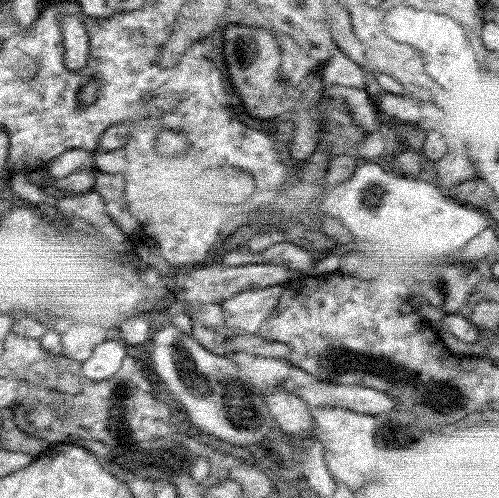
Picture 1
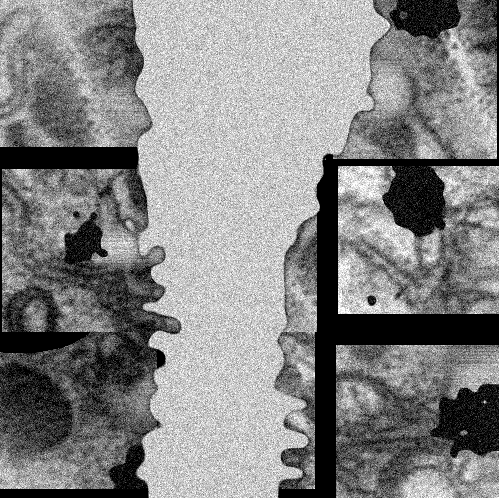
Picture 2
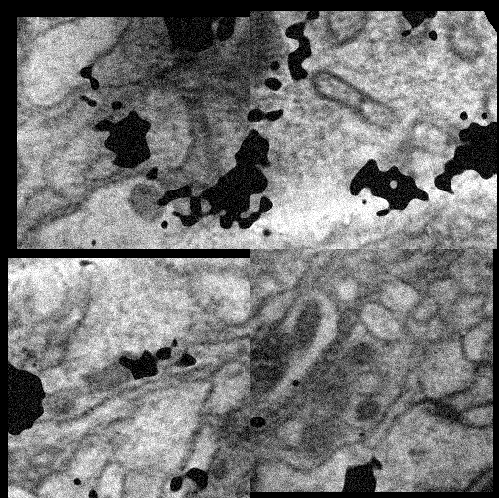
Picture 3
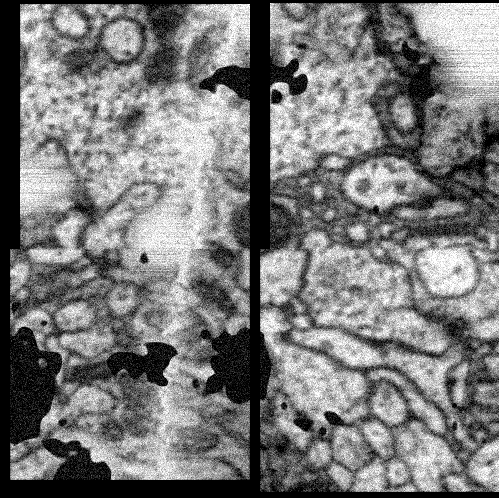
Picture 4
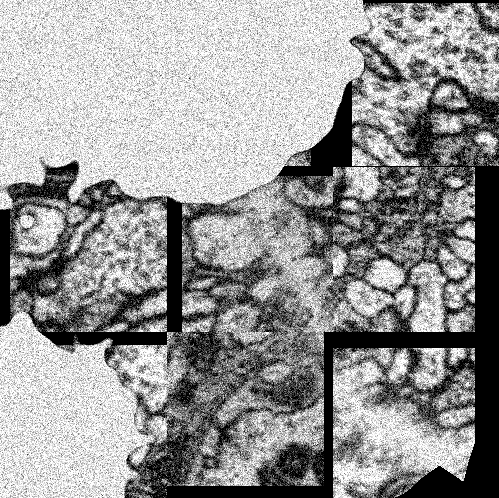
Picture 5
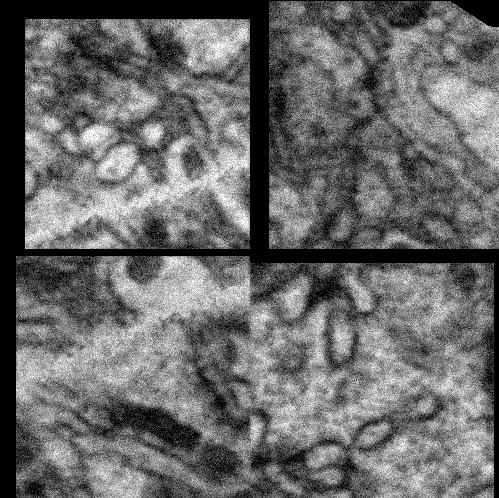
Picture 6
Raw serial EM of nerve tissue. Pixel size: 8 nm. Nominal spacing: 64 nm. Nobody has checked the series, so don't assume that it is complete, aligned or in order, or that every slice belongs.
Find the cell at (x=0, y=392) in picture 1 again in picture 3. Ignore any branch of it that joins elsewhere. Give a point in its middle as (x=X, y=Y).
(x=475, y=344)

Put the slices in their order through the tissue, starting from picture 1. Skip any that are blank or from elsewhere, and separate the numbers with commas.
1, 6, 3, 5, 4, 2

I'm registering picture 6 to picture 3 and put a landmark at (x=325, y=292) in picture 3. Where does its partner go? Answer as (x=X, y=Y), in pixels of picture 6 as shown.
(x=176, y=132)

